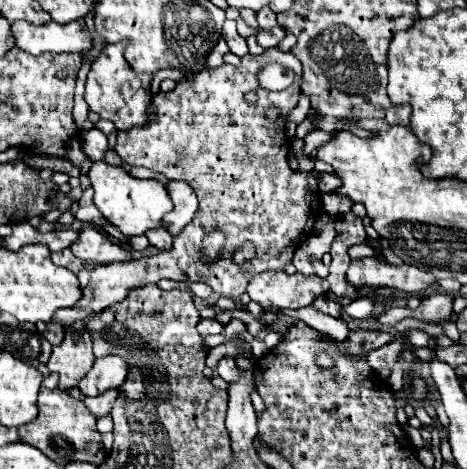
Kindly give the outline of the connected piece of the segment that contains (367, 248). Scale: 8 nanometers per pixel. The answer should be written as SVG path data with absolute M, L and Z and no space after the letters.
M366 242L352 246L350 258L364 258L364 256L376 256L376 250L370 244L366 244Z

